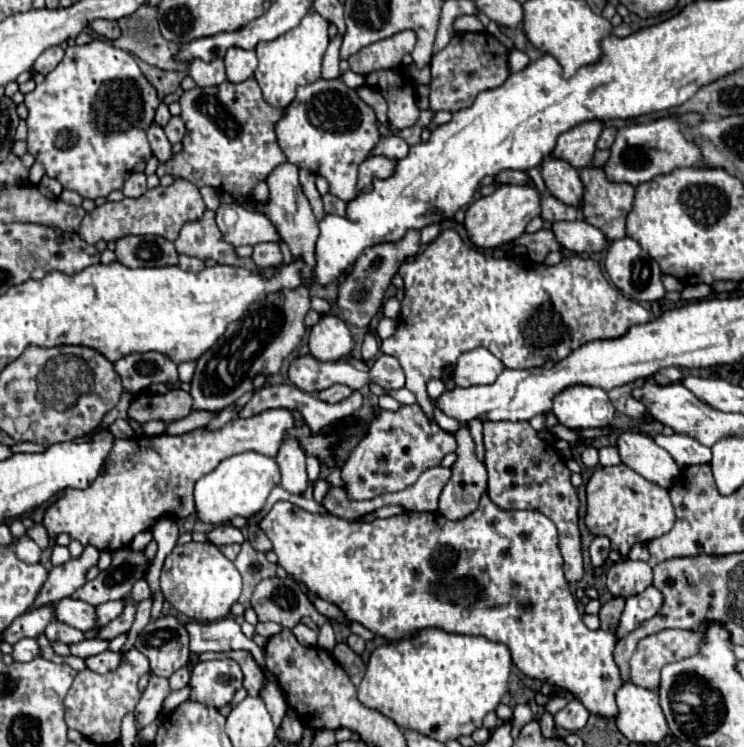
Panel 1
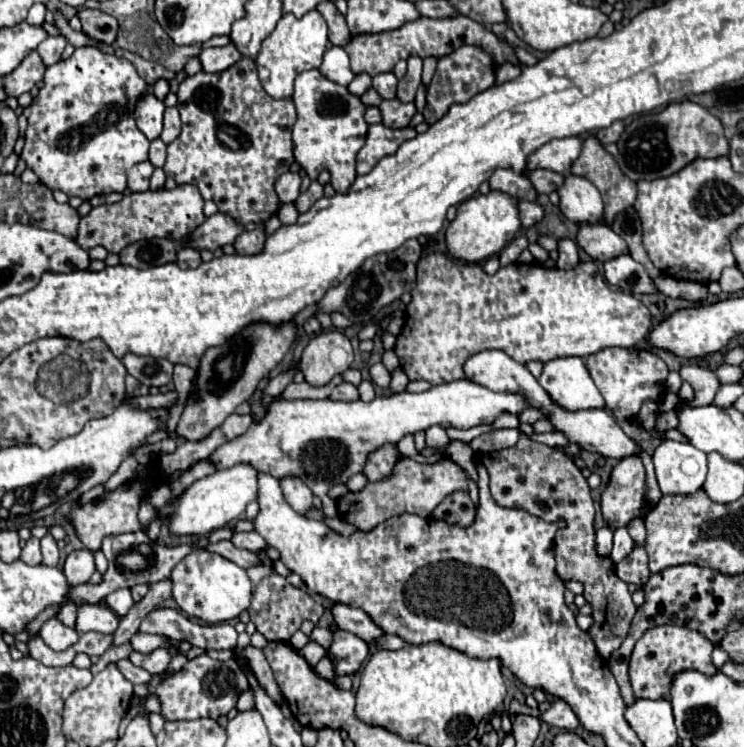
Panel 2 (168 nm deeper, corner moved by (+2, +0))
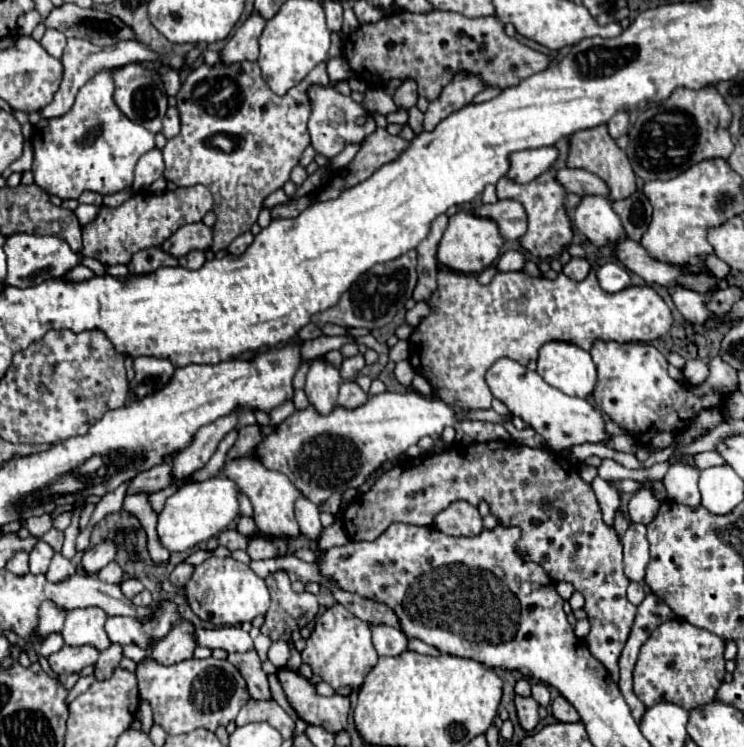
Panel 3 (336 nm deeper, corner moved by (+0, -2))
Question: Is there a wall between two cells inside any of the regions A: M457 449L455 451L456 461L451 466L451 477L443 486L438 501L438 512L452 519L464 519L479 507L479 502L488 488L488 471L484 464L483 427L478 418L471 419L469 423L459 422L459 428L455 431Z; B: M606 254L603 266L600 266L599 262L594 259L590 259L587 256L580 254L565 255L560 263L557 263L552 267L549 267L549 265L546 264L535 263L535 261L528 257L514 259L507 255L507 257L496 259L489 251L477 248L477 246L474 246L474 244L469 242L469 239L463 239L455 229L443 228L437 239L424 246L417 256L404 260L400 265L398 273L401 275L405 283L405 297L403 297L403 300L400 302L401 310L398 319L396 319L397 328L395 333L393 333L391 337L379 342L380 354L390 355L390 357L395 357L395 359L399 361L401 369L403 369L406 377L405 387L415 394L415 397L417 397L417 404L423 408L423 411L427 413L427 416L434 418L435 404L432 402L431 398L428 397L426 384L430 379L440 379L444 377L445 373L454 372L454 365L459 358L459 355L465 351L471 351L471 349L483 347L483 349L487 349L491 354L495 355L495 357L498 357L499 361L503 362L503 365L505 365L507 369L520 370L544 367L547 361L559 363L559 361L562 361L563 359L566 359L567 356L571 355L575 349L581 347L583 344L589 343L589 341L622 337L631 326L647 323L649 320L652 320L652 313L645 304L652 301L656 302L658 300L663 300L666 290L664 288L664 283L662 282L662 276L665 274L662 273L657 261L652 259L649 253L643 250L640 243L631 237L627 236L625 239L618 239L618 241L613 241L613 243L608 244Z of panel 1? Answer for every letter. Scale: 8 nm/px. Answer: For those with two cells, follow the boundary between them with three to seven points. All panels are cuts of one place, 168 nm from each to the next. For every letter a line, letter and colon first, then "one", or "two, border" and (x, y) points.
A: two, border (467, 423), (466, 426), (474, 441), (476, 455), (483, 461)
B: two, border (603, 266), (604, 273), (615, 287), (625, 295), (645, 303)

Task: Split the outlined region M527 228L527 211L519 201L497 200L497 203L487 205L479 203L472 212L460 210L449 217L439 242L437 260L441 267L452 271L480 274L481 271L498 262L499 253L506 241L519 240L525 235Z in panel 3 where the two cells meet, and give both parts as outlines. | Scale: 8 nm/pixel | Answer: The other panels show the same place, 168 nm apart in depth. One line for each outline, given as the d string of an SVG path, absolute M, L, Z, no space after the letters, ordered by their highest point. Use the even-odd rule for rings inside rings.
M497 200L497 203L487 205L479 203L472 212L494 219L506 241L519 240L527 232L527 211L519 201Z
M460 210L449 217L447 227L442 235L441 242L439 242L437 260L441 267L477 275L498 262L499 253L501 253L501 248L505 243L506 240L499 229L499 224L494 219Z

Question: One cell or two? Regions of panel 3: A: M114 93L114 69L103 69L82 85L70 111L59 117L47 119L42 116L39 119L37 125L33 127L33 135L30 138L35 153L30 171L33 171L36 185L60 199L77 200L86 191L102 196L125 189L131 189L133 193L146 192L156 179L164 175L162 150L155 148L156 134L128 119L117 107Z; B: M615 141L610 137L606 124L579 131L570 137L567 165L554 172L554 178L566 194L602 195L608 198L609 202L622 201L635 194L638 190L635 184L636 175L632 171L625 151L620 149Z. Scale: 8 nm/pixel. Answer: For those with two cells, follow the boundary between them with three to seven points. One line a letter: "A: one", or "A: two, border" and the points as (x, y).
A: two, border (155, 148), (149, 150), (136, 163), (133, 169), (133, 180), (130, 188)
B: two, border (565, 166), (583, 168), (598, 176), (607, 187), (608, 197)

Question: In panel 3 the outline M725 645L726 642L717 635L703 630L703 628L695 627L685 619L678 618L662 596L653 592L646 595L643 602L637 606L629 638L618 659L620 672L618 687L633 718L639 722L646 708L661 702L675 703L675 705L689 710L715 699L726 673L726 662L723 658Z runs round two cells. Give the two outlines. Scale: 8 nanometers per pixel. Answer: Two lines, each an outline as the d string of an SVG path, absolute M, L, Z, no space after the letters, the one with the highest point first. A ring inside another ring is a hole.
M649 593L643 598L643 602L637 606L636 617L631 626L629 638L618 659L620 672L618 687L637 722L646 711L645 705L634 693L632 677L639 650L641 650L643 643L647 641L648 636L651 635L651 632L659 627L659 624L676 618L678 616L671 609L670 604L657 593Z
M676 618L659 624L639 650L632 674L635 695L646 708L666 702L689 710L711 702L724 682L725 645L717 635L695 627L685 619Z

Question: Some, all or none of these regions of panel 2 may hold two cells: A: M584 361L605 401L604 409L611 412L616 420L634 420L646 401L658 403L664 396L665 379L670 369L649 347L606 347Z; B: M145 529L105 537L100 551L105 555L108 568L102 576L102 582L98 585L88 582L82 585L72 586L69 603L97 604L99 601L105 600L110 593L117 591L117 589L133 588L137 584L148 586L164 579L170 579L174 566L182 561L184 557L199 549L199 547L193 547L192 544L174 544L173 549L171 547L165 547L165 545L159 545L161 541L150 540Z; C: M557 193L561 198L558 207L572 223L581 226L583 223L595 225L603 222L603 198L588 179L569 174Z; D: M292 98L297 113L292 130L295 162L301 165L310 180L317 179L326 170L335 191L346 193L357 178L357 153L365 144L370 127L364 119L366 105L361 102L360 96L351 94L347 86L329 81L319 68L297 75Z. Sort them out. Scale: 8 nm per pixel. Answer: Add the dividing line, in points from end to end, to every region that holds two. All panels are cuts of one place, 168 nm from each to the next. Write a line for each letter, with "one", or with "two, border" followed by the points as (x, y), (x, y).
A: one
B: one
C: one
D: one

